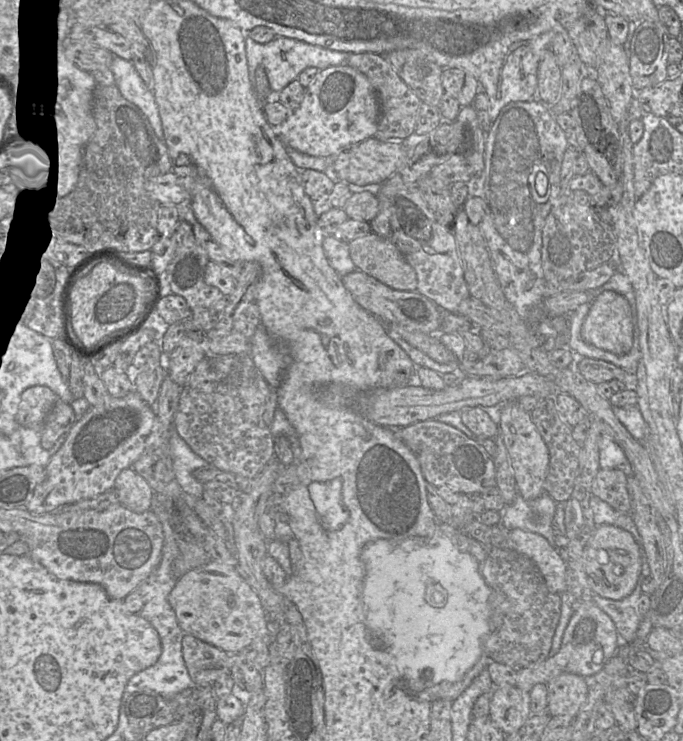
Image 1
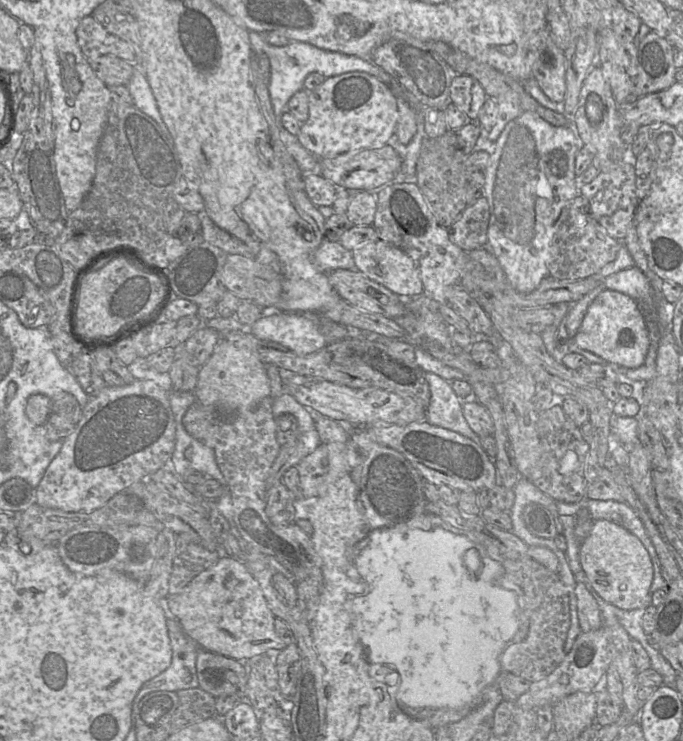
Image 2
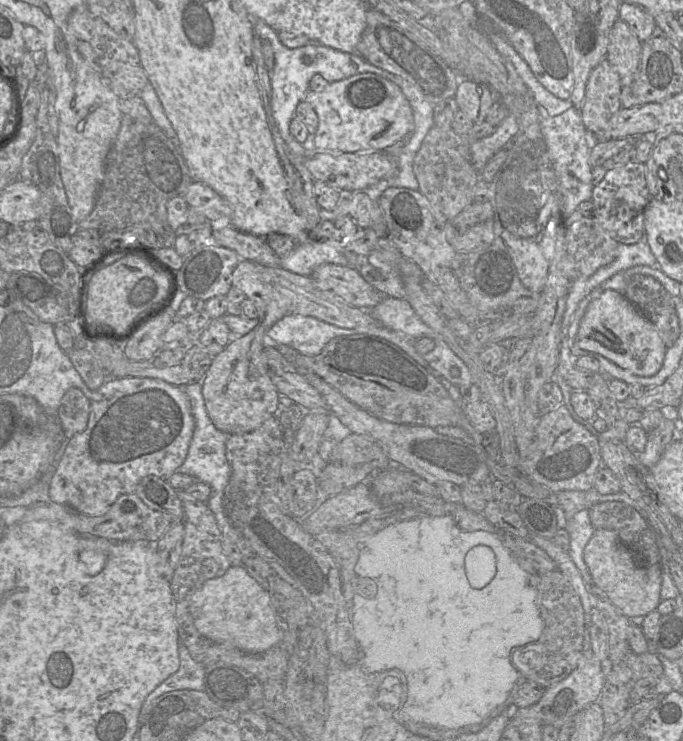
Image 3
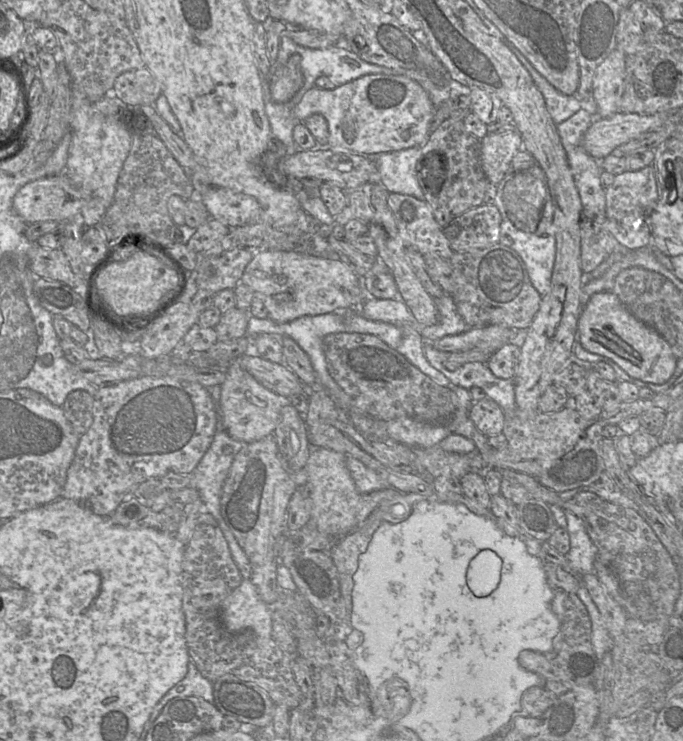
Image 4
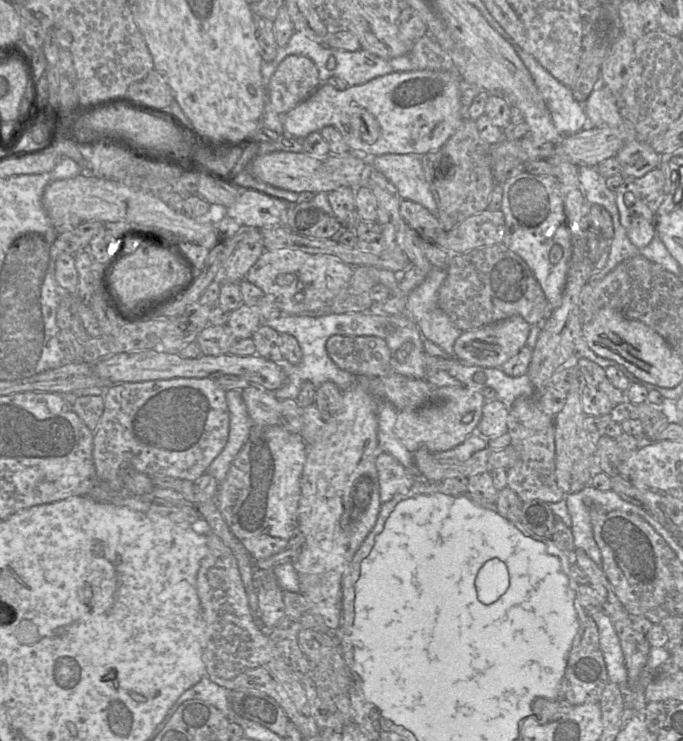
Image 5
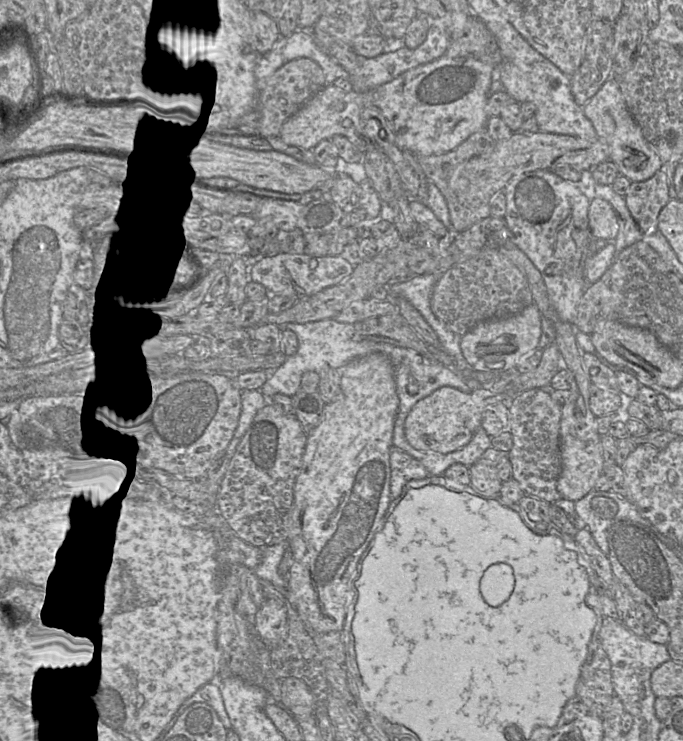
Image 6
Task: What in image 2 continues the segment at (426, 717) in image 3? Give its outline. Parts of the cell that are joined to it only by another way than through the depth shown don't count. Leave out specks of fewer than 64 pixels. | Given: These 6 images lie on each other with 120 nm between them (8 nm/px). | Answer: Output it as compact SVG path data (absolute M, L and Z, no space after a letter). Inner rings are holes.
M406 524L392 528L384 528L372 531L367 537L368 545L354 560L354 567L361 577L361 582L355 587L355 596L350 600L354 630L360 643L366 649L366 657L371 663L369 674L383 680L389 689L391 697L395 698L401 706L412 708L447 708L461 709L466 706L477 706L481 702L484 690L494 684L502 672L500 655L512 642L519 629L519 607L515 592L506 590L497 584L498 578L504 575L503 565L491 559L486 547L471 541L463 535L454 534L441 527L435 527L425 531ZM469 549L476 549L483 562L483 570L479 577L472 577L464 565L464 554Z

